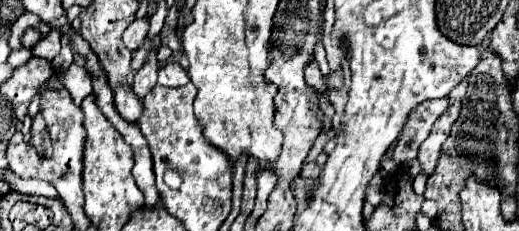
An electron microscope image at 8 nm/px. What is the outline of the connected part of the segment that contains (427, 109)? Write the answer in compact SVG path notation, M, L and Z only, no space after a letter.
M447 98L441 100L425 100L417 108L409 112L409 118L401 130L401 136L397 138L395 150L391 160L397 164L405 164L409 160L417 158L421 142L429 136L433 122L447 110Z

